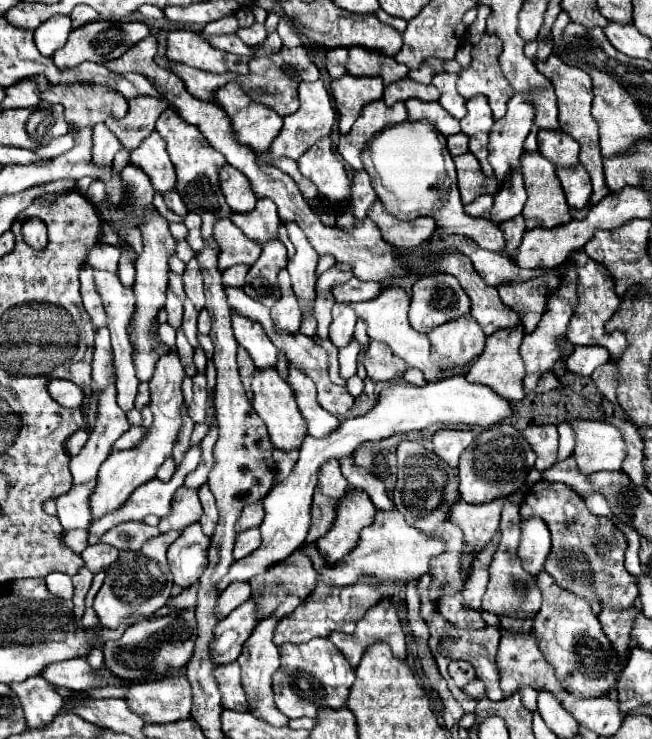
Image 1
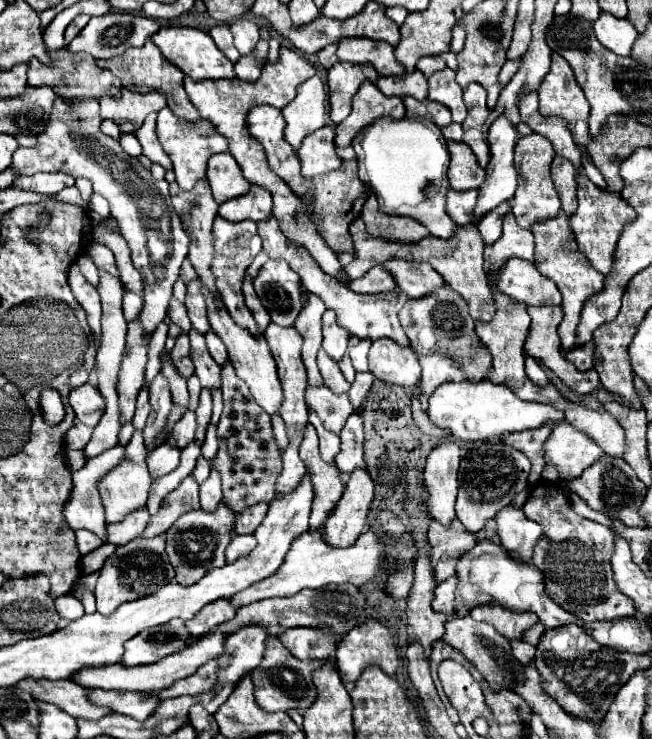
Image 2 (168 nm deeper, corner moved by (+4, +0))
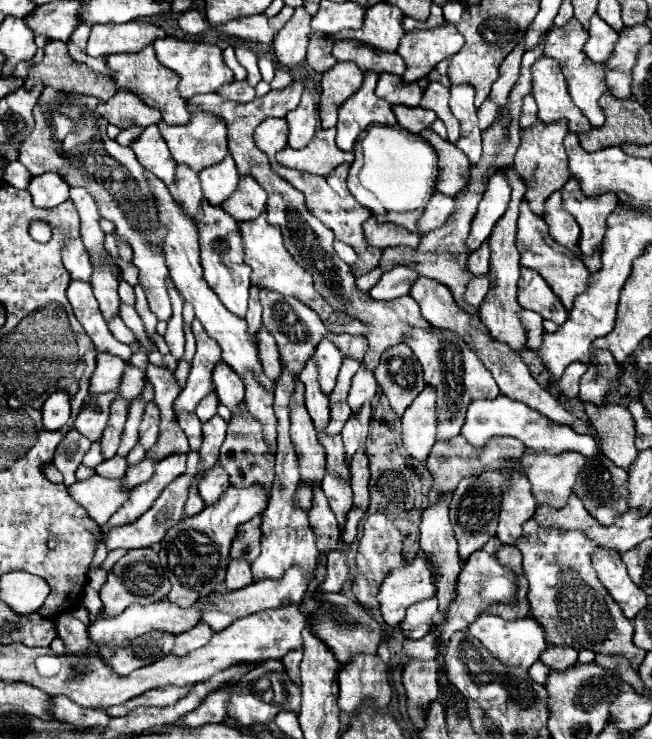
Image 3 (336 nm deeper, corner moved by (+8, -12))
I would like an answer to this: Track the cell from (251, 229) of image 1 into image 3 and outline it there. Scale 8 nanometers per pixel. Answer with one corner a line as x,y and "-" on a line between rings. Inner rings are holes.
241,176
237,192
225,200
223,208
229,212
229,216
233,216
233,220
247,222
261,216
265,212
265,204
267,192
263,192
263,188
251,176

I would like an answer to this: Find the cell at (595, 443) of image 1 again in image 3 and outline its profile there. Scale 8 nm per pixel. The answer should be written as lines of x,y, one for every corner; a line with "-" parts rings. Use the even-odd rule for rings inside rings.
549,452
523,454
521,464
527,470
537,504
563,508
585,460
579,452
561,452
557,456
549,456

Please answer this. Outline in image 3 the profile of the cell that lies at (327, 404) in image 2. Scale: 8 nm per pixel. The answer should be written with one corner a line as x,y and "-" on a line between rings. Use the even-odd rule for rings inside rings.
317,432
319,436
319,444
325,448
327,454
327,470
349,480
349,466
345,462
345,450
343,450
343,442
341,442
341,434
337,436
329,436
327,432

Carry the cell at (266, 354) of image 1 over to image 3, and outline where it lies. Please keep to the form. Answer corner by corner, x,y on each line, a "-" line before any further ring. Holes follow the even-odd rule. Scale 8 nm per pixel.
203,200
203,212
205,212
203,224
199,226
203,278
231,314
245,318
247,300
249,300
249,286
251,286
251,282
249,282
251,268
243,260
245,258
245,246
243,246
241,230
237,226
237,222
229,214
223,212
223,208
211,206
207,200

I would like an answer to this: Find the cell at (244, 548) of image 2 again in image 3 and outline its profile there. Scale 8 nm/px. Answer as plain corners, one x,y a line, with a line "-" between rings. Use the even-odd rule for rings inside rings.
239,558
239,560
231,560
229,566
227,566
227,578
225,578
225,586
227,588
233,588
233,590
239,590
243,586
249,586
253,582
253,576
251,576
251,568
249,568
249,562

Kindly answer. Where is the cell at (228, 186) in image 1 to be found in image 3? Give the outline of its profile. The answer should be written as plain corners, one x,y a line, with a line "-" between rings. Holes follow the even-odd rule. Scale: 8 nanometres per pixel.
225,156
225,160
221,160
219,164
199,172
199,178
205,198
209,200
209,204
217,206
221,206
237,190
239,184
239,174
231,156

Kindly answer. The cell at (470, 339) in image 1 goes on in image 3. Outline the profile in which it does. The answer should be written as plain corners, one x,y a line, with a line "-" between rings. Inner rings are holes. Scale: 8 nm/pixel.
429,384
403,414
403,444
417,460
427,460
437,434
437,392

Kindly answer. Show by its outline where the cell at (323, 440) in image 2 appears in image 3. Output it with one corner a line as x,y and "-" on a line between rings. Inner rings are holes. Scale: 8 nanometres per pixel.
325,472
321,488
323,488
325,496
329,498
329,506
335,512
339,526
343,526
345,516
351,508
351,486
349,486
349,482
341,480
339,476
333,476
331,472

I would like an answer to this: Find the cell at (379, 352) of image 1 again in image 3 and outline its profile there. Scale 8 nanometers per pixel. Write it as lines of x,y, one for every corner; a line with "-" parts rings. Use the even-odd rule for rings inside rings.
405,344
387,348
373,374
381,390
389,398
391,408
399,416
403,416
405,408
417,398
417,394
425,386
425,380
421,376
421,364

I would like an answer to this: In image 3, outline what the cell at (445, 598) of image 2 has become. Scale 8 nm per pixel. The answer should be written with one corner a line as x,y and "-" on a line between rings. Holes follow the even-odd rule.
429,598
429,600
423,600
419,604
413,604
407,610
405,620
401,622
401,630
403,630
405,638
419,640
429,630
433,630
435,622
437,622
437,612
439,612
437,598

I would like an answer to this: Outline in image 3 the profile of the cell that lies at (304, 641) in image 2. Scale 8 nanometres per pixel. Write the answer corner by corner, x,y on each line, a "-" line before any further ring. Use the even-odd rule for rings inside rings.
293,650
293,652
287,652
281,662
285,666
285,670
289,672
289,678
299,684
299,658
301,658
301,650

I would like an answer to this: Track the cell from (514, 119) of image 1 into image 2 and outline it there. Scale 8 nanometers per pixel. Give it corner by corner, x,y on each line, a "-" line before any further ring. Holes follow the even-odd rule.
505,116
493,122
489,128
489,150
491,160
487,164
487,178
479,188
479,200
475,216
483,218
487,212
497,208
497,204
513,198
517,188
517,170
513,166
513,148
519,134

